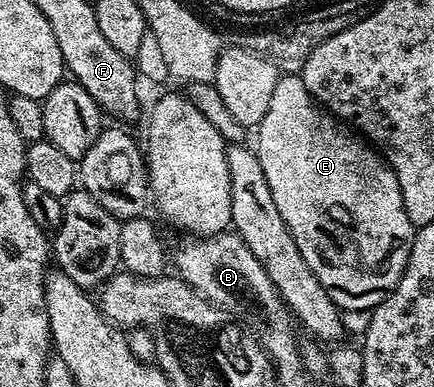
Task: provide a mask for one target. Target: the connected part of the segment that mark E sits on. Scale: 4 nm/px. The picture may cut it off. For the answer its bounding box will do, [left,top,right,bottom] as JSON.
[256,74,416,311]

